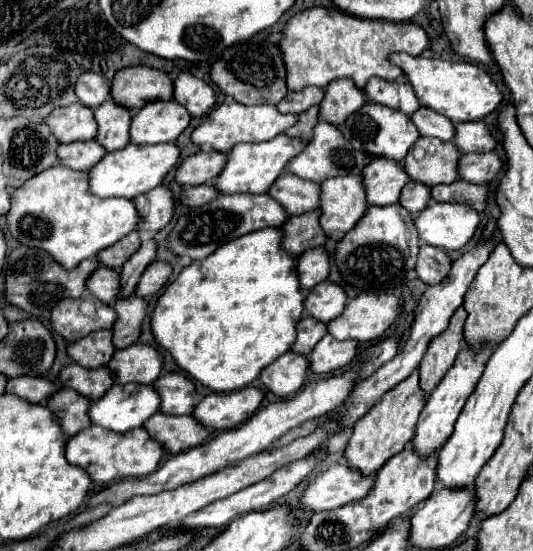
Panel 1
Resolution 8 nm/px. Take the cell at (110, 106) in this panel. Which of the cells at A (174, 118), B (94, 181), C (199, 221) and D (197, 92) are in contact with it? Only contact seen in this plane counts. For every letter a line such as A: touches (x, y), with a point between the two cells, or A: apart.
A: touches (129, 127)
B: touches (118, 149)
C: apart
D: apart

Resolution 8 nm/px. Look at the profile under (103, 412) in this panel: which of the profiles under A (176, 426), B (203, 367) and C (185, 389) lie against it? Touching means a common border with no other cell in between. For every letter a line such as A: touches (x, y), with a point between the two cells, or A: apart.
A: touches (150, 418)
B: apart
C: touches (158, 396)

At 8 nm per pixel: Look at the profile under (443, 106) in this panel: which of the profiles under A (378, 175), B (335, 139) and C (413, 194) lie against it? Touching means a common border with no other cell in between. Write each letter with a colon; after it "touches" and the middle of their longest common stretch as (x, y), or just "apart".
A: apart
B: apart
C: apart

